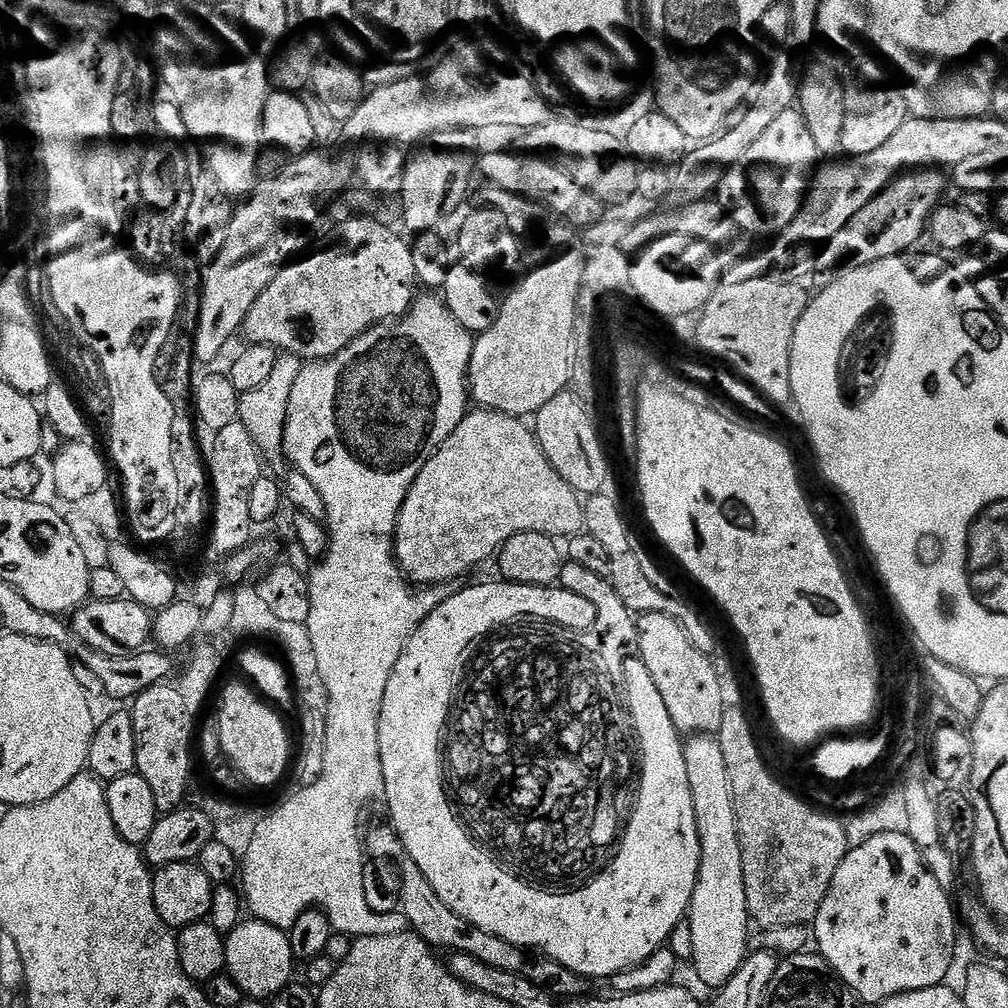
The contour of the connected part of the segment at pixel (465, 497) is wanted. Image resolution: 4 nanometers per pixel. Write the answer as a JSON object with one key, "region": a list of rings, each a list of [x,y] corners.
{"region":[[[469,411],[454,434],[422,466],[418,478],[408,487],[406,502],[402,502],[394,541],[396,562],[413,585],[459,581],[459,576],[466,575],[471,568],[486,563],[491,556],[493,559],[514,534],[541,532],[553,538],[567,538],[584,528],[581,497],[550,466],[533,429],[524,424],[527,423],[523,419],[507,416],[505,412]]]}

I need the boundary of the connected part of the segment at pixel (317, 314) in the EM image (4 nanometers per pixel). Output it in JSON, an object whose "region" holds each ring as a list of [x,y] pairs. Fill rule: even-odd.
{"region":[[[376,218],[343,221],[339,225],[341,245],[320,248],[310,253],[305,260],[297,259],[285,264],[274,282],[262,290],[258,302],[250,306],[250,314],[246,314],[242,329],[245,341],[248,344],[268,344],[281,353],[298,356],[304,362],[329,360],[350,346],[350,342],[358,338],[360,332],[366,331],[373,324],[391,322],[406,315],[414,299],[412,287],[418,284],[412,249],[407,239],[404,241],[398,233],[391,232],[386,225],[372,219]]]}

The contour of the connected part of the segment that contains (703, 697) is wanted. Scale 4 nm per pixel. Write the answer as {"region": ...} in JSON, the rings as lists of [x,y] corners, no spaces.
{"region":[[[661,612],[643,613],[636,625],[640,635],[638,658],[650,670],[677,730],[682,734],[719,733],[724,713],[722,693],[713,661],[704,657],[705,649],[690,639],[678,621]]]}

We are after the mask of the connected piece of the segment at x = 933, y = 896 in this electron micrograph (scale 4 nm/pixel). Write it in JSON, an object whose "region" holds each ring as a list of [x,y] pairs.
{"region":[[[884,833],[884,834],[874,834],[873,837],[866,838],[864,842],[861,843],[857,848],[850,848],[849,852],[846,854],[846,858],[842,858],[842,862],[838,866],[838,870],[834,874],[834,878],[830,882],[830,890],[826,894],[826,898],[822,902],[822,906],[818,910],[818,914],[816,915],[814,921],[814,944],[816,942],[819,955],[824,957],[824,961],[830,965],[830,967],[836,972],[836,975],[840,977],[841,980],[844,981],[845,984],[848,985],[849,988],[852,989],[853,992],[856,993],[857,997],[861,1001],[864,1000],[868,1004],[872,1004],[872,1006],[879,1006],[880,1003],[884,1000],[889,1000],[891,996],[897,996],[898,994],[902,994],[903,992],[913,992],[914,990],[926,990],[927,988],[938,988],[941,987],[945,983],[944,980],[948,976],[948,971],[952,968],[952,959],[956,956],[956,912],[952,909],[952,900],[950,897],[949,889],[946,889],[942,886],[942,882],[938,882],[938,878],[934,878],[934,874],[930,874],[930,870],[926,866],[926,862],[922,858],[922,854],[918,850],[918,846],[914,846],[914,842],[908,836],[907,833]]]}

